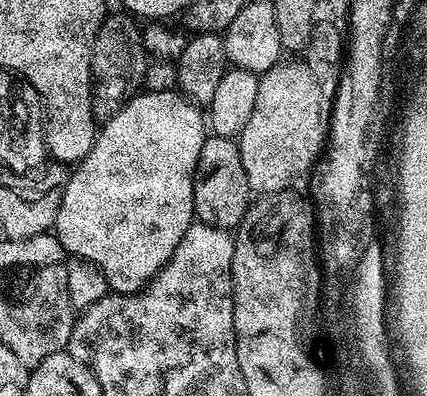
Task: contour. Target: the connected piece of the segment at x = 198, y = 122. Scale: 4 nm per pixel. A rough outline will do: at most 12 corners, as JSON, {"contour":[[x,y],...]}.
{"contour":[[175,90],[102,123],[53,233],[116,294],[196,221],[205,118]]}

